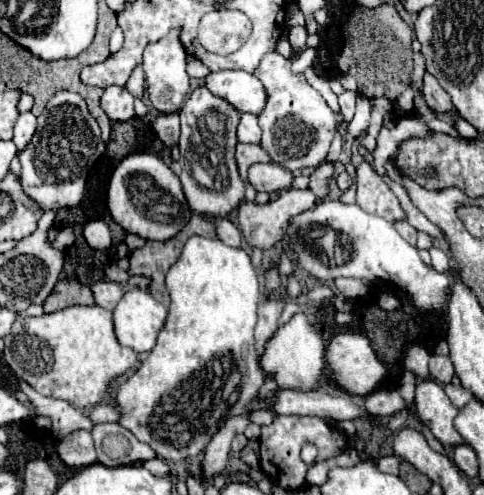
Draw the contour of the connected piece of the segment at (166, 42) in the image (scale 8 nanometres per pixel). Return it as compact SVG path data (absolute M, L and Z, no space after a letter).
M174 28L160 42L150 44L144 50L142 68L144 68L146 84L148 84L150 104L162 114L176 112L182 106L182 102L186 100L186 94L190 88L190 82L188 82L190 78L186 74L186 50L184 50L178 34L180 34L180 30Z

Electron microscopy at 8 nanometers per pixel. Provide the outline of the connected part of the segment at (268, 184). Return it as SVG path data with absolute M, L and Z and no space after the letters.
M258 162L248 168L248 182L254 186L256 192L272 194L276 190L286 190L292 184L292 180L292 172L276 162Z

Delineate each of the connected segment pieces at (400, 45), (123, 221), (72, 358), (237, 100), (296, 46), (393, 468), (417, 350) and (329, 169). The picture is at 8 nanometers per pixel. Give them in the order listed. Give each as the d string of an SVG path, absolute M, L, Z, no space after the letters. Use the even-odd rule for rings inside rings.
M382 4L380 8L374 8L374 10L358 6L344 26L346 46L338 60L338 68L344 74L350 74L358 80L358 90L362 96L396 100L410 86L410 80L412 80L412 46L410 46L412 34L414 34L412 28L400 18L400 14L396 12L396 8L392 4Z
M132 154L116 166L108 188L108 210L126 232L160 242L176 236L192 216L178 176L154 154Z
M70 306L52 314L42 314L38 318L20 316L14 322L12 332L4 338L4 342L6 342L4 360L20 380L28 382L36 392L44 396L66 400L78 408L96 406L104 398L108 384L138 362L138 354L134 350L118 344L114 336L112 312L100 306Z
M220 70L210 72L204 78L204 86L224 100L228 100L238 112L260 114L266 104L266 90L254 74L244 70Z
M294 26L290 30L290 36L288 36L292 50L294 52L302 52L306 48L306 38L308 38L308 32L302 26Z
M382 456L378 460L378 468L380 472L388 472L388 474L398 474L400 470L400 460L396 456Z
M414 344L414 346L410 346L408 352L406 352L404 366L406 366L406 370L410 370L412 374L416 374L418 378L426 380L426 378L430 378L430 374L428 374L428 360L430 360L428 350L426 350L424 346Z
M322 162L310 174L308 188L312 188L312 192L316 192L318 200L324 200L328 196L328 184L330 184L330 180L334 176L334 170L336 170L336 162Z

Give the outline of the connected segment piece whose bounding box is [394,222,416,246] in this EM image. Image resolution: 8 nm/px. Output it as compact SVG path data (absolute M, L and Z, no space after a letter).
M396 222L394 226L396 226L396 230L400 232L400 236L402 236L406 242L410 242L412 246L416 244L416 228L412 228L408 222Z

